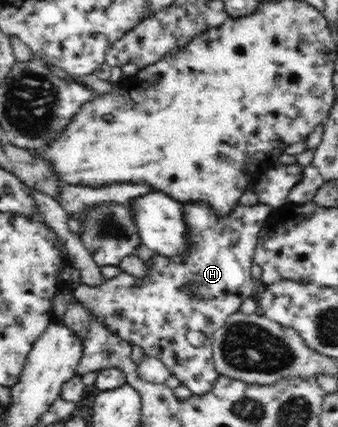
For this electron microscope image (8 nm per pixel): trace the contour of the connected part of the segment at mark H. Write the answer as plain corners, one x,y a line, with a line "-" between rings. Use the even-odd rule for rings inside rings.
184,200
180,207
185,226
183,249
169,255
154,251
154,254
143,262
142,275
120,270
99,285
80,282
72,293
75,300
107,332
132,347
138,346
144,352
144,357
157,358
163,362
168,372
180,381
180,385
190,390
193,396
206,396
212,392
219,377
213,363
214,332
224,324
227,316
239,310
245,298
255,293
258,283
255,282
250,267
254,261
258,233
270,216
272,208
262,202
254,206
238,203
223,214
205,200
-
192,332
200,332
204,336
200,346
194,346
194,342
190,340

